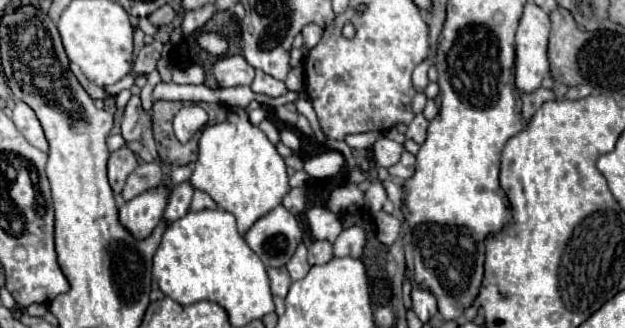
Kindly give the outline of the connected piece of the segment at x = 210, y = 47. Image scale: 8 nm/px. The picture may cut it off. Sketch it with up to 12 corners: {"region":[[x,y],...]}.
{"region":[[202,33],[198,45],[214,57],[228,49],[220,35]]}

